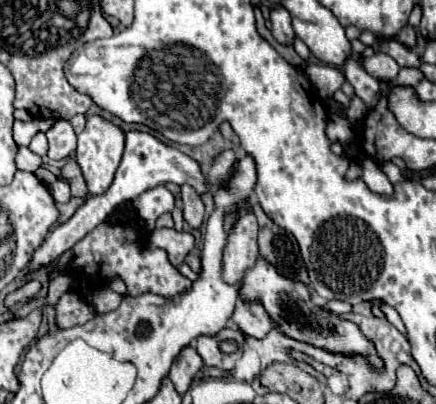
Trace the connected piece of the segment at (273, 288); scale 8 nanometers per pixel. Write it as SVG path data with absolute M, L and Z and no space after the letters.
M257 259L255 267L247 269L247 273L243 277L243 285L239 289L239 295L243 301L261 301L263 307L267 309L267 313L271 315L271 319L275 321L275 325L285 335L305 341L305 343L311 343L311 345L317 345L317 347L323 347L323 349L329 349L329 351L335 351L335 353L345 353L345 355L361 353L369 359L369 363L375 369L381 369L381 361L379 361L379 357L375 357L373 345L361 335L361 331L355 323L343 321L337 315L329 315L329 313L321 311L317 305L311 305L309 287L303 283L297 283L297 281L285 279L283 275L277 273L277 269L271 263Z

